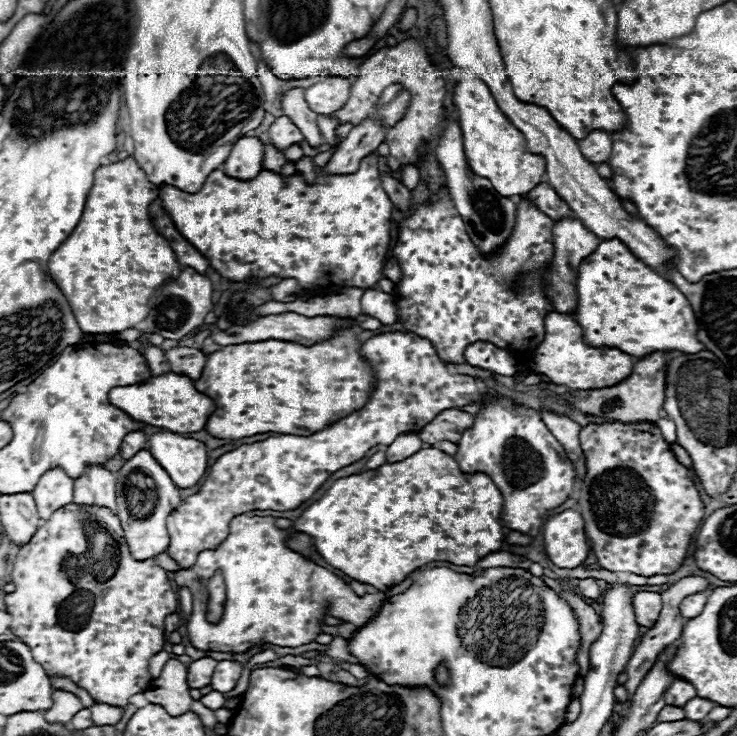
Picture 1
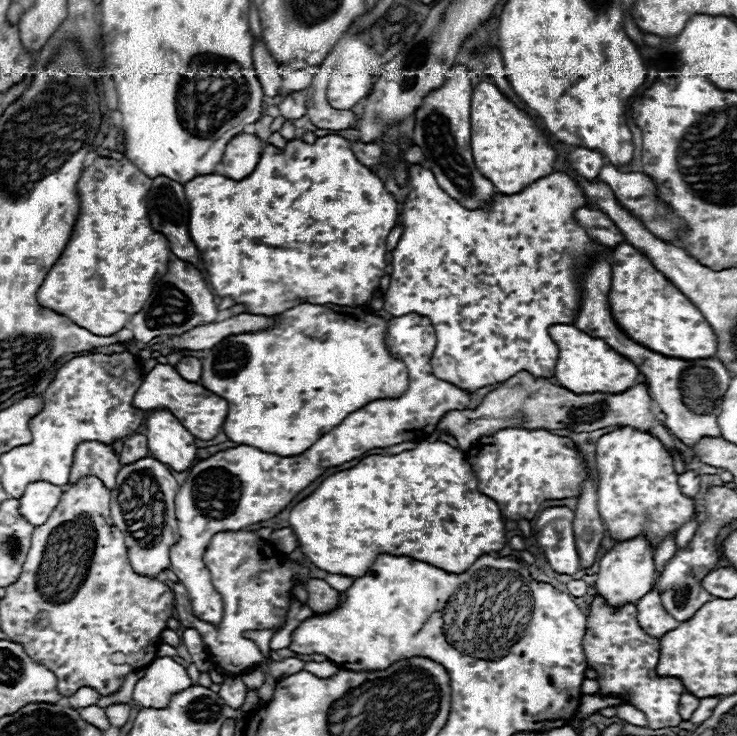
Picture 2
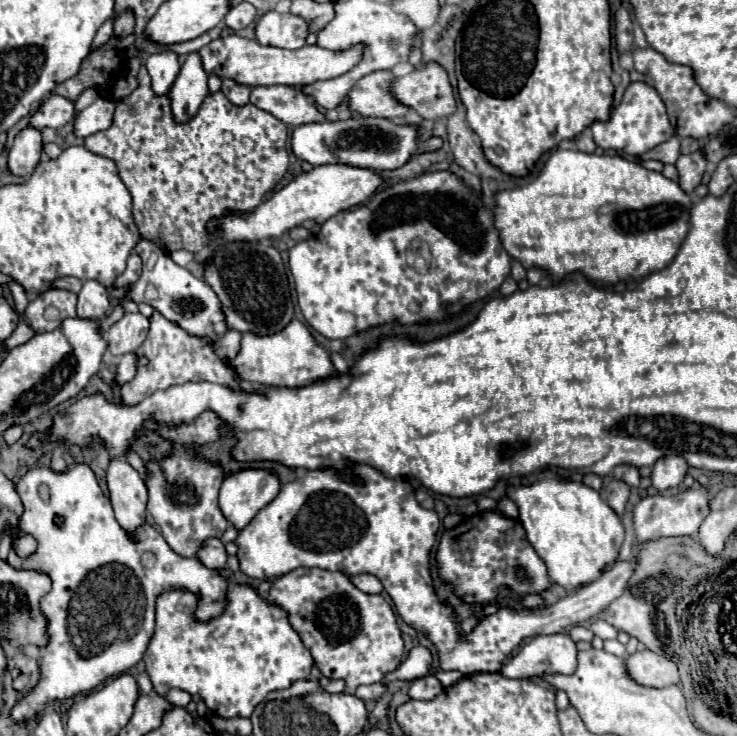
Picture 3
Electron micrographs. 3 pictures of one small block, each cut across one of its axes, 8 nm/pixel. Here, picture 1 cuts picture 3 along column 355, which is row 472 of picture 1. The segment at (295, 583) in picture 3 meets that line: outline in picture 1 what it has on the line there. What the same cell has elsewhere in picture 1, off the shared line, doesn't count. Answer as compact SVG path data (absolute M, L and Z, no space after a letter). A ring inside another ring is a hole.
M652 422L588 424L580 428L578 438L586 460L586 476L578 492L578 506L598 566L610 572L632 572L638 576L676 572L682 566L690 540L704 518L704 504L690 470L676 460L658 426Z

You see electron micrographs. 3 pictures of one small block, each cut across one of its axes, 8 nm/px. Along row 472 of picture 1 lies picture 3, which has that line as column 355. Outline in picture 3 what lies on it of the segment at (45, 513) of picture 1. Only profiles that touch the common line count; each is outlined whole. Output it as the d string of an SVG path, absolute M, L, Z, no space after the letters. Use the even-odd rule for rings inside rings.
M236 34L226 36L226 40L218 38L200 50L204 70L208 74L218 74L220 78L234 78L236 82L242 82L248 86L288 84L296 88L314 84L318 80L330 80L330 78L350 72L362 60L362 54L364 54L364 44L356 44L340 52L320 48L318 44L304 46L298 50L282 50L282 48L262 46L256 40L248 40Z

